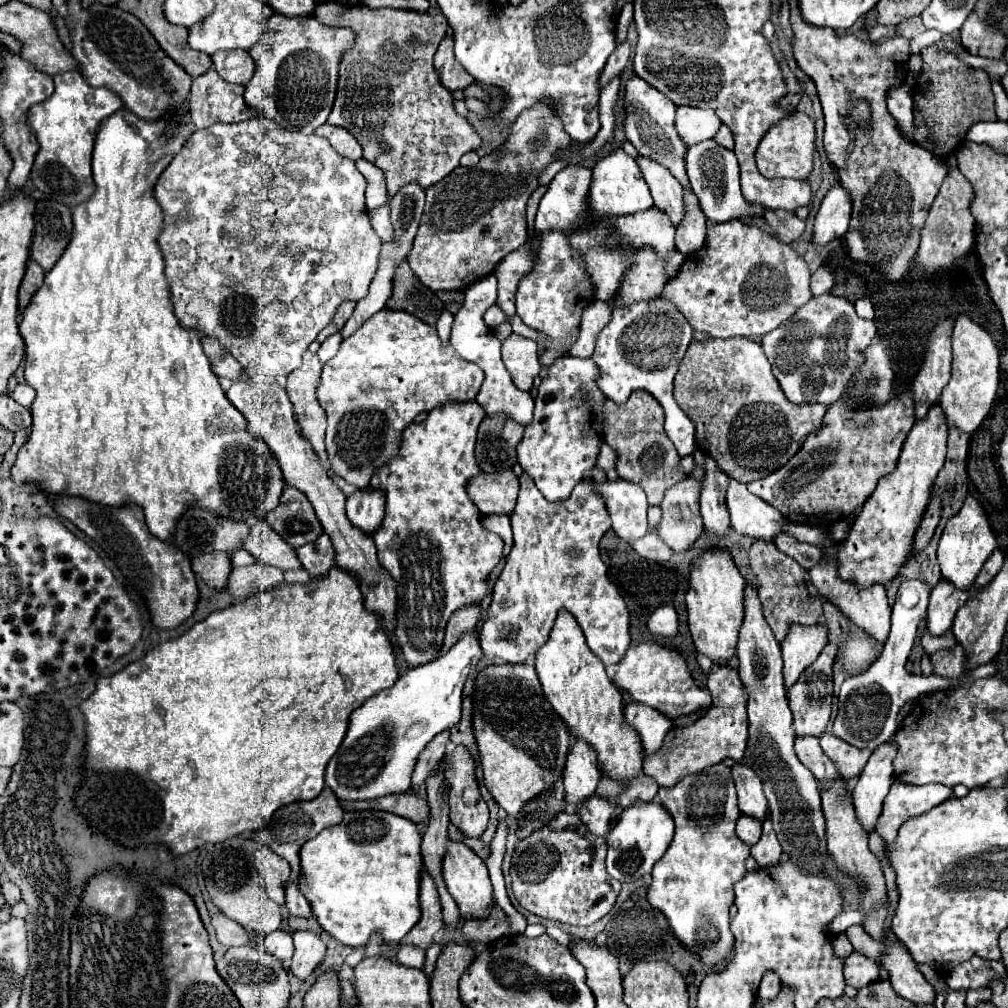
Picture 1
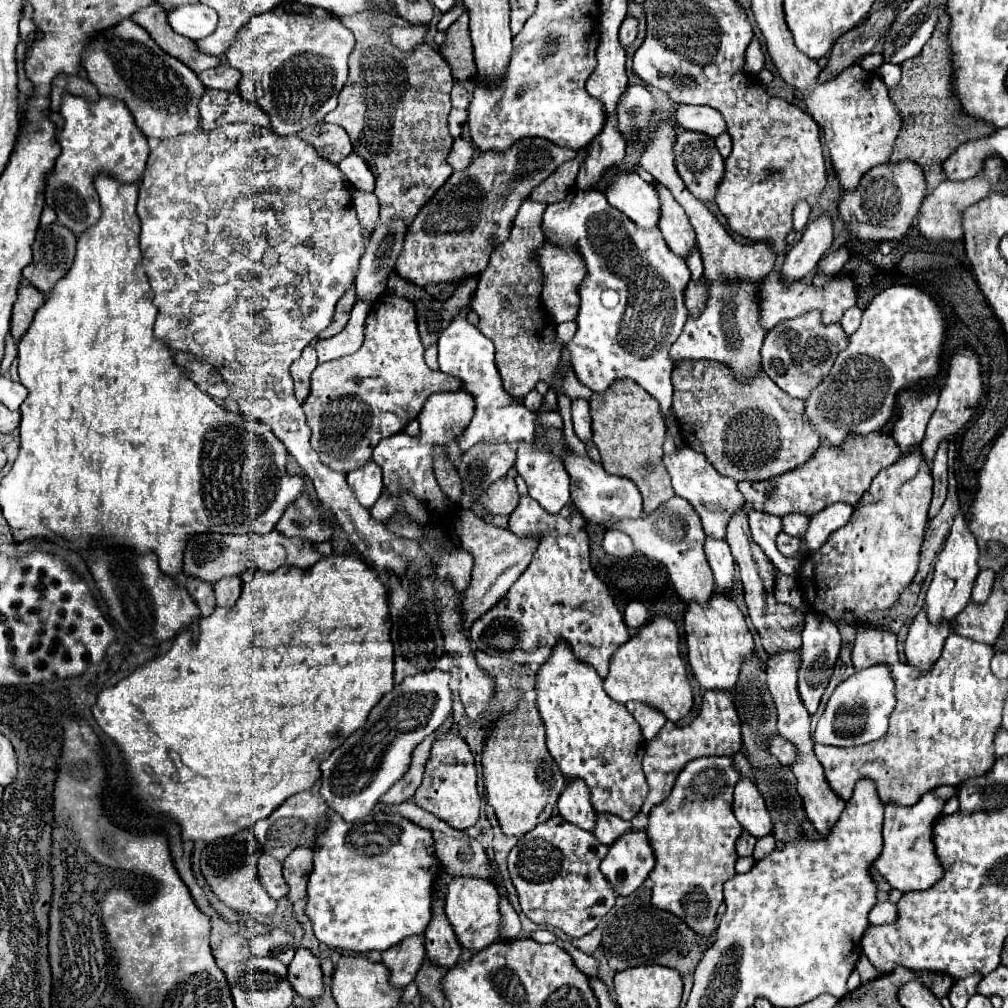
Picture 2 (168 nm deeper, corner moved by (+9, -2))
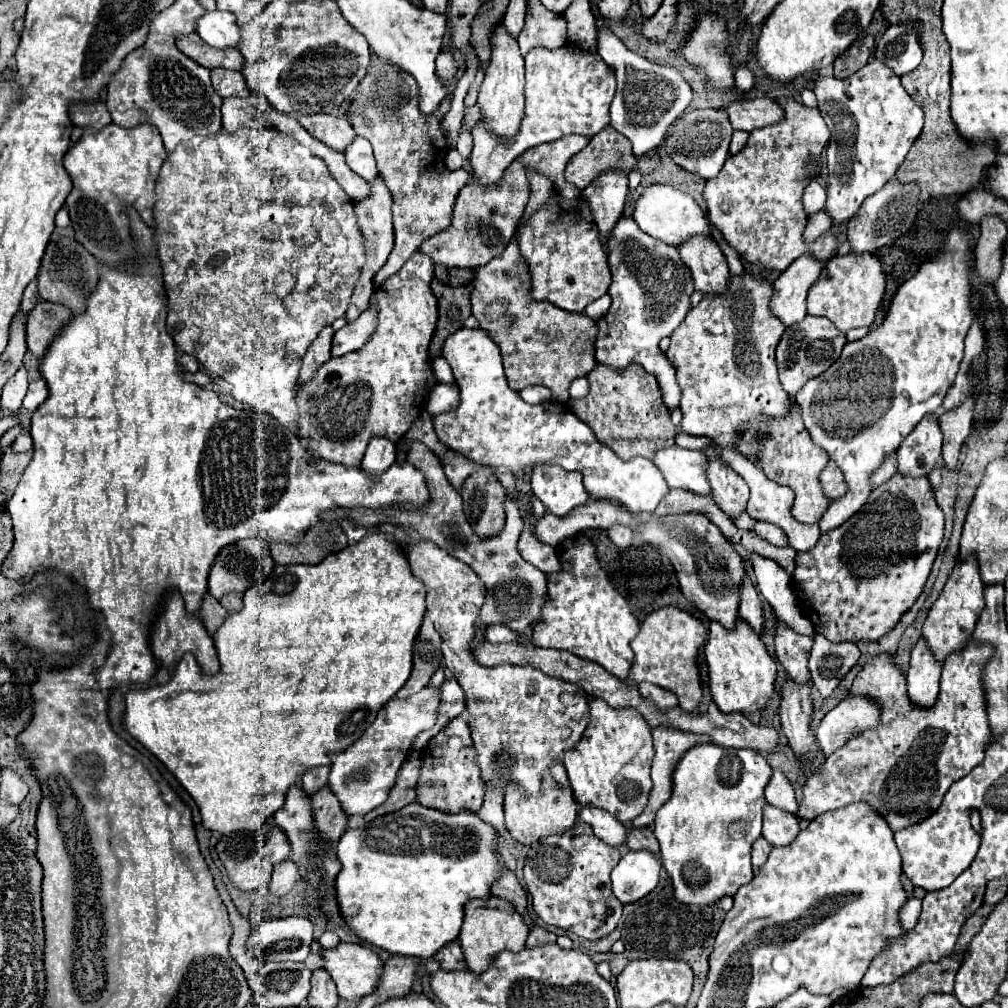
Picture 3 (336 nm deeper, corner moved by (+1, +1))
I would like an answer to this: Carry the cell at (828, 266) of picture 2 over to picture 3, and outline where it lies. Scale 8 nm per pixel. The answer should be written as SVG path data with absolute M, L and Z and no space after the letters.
M889 182L885 184L875 196L869 196L859 212L849 220L847 224L847 240L851 244L853 254L865 254L875 252L885 244L891 244L895 238L905 234L917 216L917 202L919 192L913 184L901 184L901 182Z

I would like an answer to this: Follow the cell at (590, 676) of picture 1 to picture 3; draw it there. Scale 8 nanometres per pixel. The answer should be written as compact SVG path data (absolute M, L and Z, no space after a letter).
M587 696L587 704L593 724L587 724L581 740L563 756L569 782L579 804L603 808L629 826L645 810L653 786L649 776L655 754L651 728L635 708L613 708L593 696Z

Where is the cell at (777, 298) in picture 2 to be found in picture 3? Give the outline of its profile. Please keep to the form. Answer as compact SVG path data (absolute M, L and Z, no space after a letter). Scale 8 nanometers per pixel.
M873 254L833 256L827 264L827 276L819 278L807 294L807 312L829 318L839 330L847 332L859 326L871 326L885 294L885 274Z

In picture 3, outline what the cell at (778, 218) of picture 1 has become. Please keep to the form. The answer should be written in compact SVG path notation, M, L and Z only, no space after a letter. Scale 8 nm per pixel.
M743 272L741 276L735 276L735 274L729 274L729 282L727 282L727 290L725 294L707 294L703 296L703 300L689 310L685 322L671 334L671 344L667 348L667 356L671 358L675 370L677 370L677 382L679 382L679 388L683 392L681 396L681 404L679 404L679 410L683 414L681 418L681 430L687 432L687 434L695 434L695 436L709 436L713 438L715 442L719 442L721 446L733 446L739 432L741 432L741 426L751 418L751 416L757 416L757 414L765 414L765 416L783 416L785 412L789 412L789 406L791 406L791 398L789 394L785 394L785 390L781 388L779 384L779 378L777 378L777 364L775 364L775 348L777 348L777 342L785 330L783 322L769 310L769 302L771 302L771 296L773 296L773 284L769 280L765 280L763 276L753 276L751 272Z

